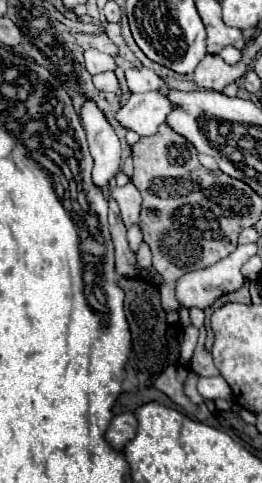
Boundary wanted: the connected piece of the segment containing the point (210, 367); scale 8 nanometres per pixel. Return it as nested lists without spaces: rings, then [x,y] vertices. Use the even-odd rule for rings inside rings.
[[[200,328],[200,338],[198,338],[198,344],[194,348],[194,356],[190,360],[190,368],[198,376],[218,376],[218,368],[214,366],[210,352],[206,352],[204,342],[206,342],[206,328]]]

